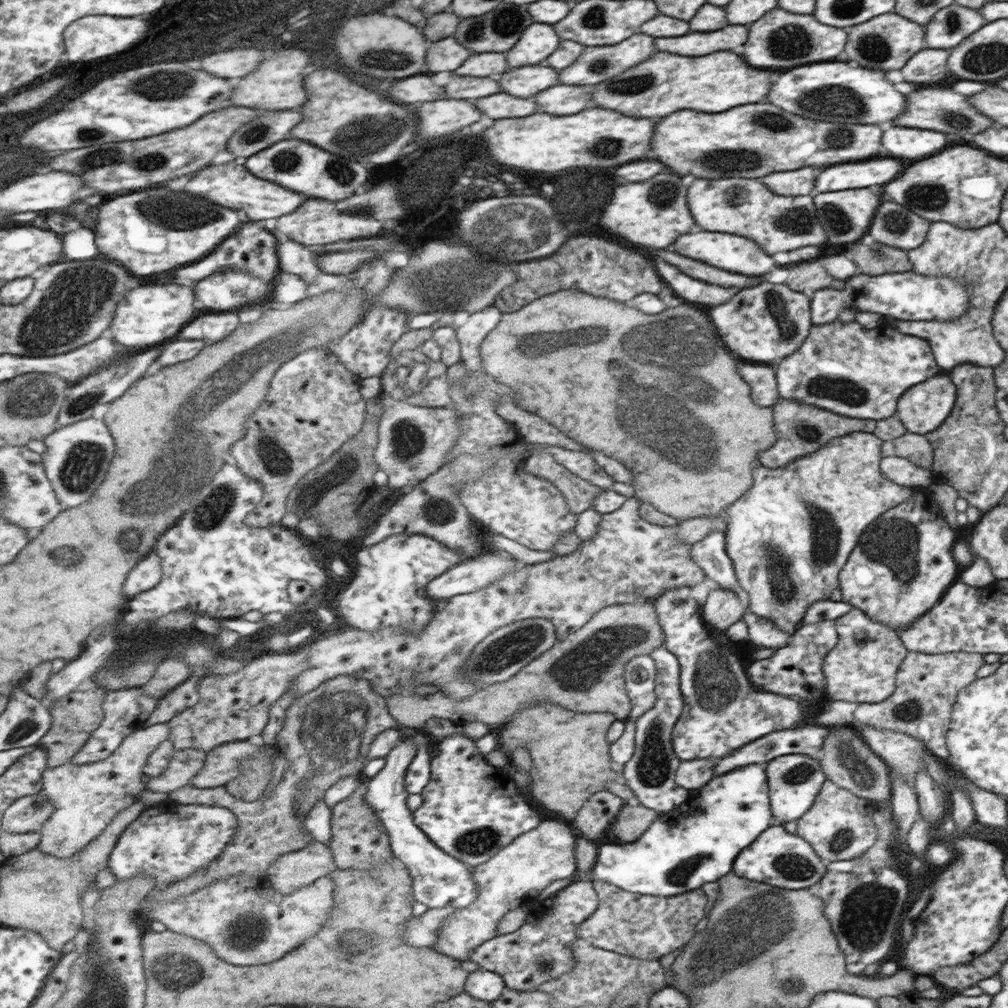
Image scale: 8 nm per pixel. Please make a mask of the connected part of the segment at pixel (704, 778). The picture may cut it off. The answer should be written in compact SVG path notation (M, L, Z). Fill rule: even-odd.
M717 759L687 760L678 764L674 772L675 782L689 792L703 787L714 776Z

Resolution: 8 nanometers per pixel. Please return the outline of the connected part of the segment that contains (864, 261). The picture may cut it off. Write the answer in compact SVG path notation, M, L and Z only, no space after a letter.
M869 235L863 236L863 240L867 242L855 241L855 244L847 246L845 251L858 268L858 273L881 276L912 271L914 264L910 263L906 250L881 244Z

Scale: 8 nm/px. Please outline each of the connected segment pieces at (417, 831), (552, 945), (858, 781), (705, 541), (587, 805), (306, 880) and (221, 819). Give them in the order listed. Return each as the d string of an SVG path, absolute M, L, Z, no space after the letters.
M405 739L387 756L384 769L369 781L366 802L376 810L390 834L394 856L409 867L413 877L413 900L429 909L467 907L478 897L472 867L449 856L435 845L415 823L413 813L407 806L407 796L410 792L406 787L406 774L417 751L417 746L413 743L411 739Z
M572 881L553 897L534 901L517 930L486 940L467 960L502 976L509 990L535 991L539 984L557 978L575 964L571 952L572 944L579 941L575 929L597 910L598 901L591 882Z
M835 726L829 728L825 743L822 745L821 764L826 780L839 788L847 789L855 796L874 801L877 804L890 795L891 777L887 774L885 764L877 758L862 737L851 727Z
M711 531L691 546L691 557L699 564L704 574L719 587L737 592L739 585L733 572L731 559L724 549L724 533Z
M605 790L594 792L574 816L575 830L585 840L593 842L609 826L623 804L625 801L613 793Z
M317 841L279 857L267 872L267 878L277 892L289 896L321 877L329 876L337 868L332 848Z
M169 802L169 806L171 808L161 808L161 806L148 808L120 836L108 864L108 867L118 876L118 881L149 875L156 880L158 886L165 888L169 884L186 879L197 871L205 872L237 835L238 816L230 808L206 804L180 804L177 806L173 802Z

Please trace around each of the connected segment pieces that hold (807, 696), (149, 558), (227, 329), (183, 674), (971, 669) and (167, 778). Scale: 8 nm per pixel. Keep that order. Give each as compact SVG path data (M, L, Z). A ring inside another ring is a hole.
M829 621L803 625L794 635L791 644L775 650L769 658L748 662L747 677L759 691L779 696L787 696L801 701L802 704L815 704L821 699L825 678L821 672L822 660L836 644Z
M156 550L139 561L127 578L124 591L131 600L140 592L155 588L163 578L161 558Z
M209 312L195 322L191 322L187 328L178 334L175 340L206 340L210 344L218 343L227 336L232 335L239 328L241 321L237 312Z
M171 658L171 660L162 662L161 666L159 665L159 672L155 673L155 677L140 689L147 696L162 698L187 682L191 673L191 665L187 664L185 660Z
M909 652L906 659L902 660L901 670L897 674L895 692L881 702L858 703L853 718L862 725L879 730L894 730L918 738L931 755L944 761L950 755L946 739L958 693L974 683L975 672L983 664L983 655L971 652Z
M179 750L162 775L150 777L146 788L167 794L175 792L190 784L191 779L207 764L207 758L209 756L203 750Z

